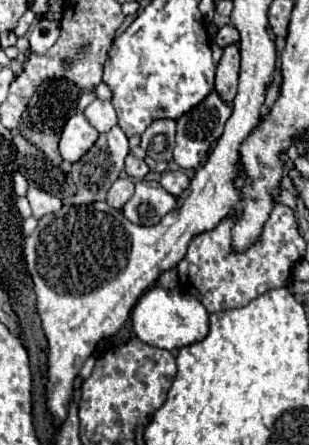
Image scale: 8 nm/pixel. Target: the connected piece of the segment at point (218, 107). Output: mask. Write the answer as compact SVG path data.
M213 89L199 105L195 105L191 111L187 111L185 115L181 115L177 119L177 135L175 135L175 149L173 149L173 161L181 167L181 169L197 169L205 163L209 149L213 147L213 143L221 137L223 127L227 123L227 119L231 117L233 107L229 103L225 103L219 93Z

